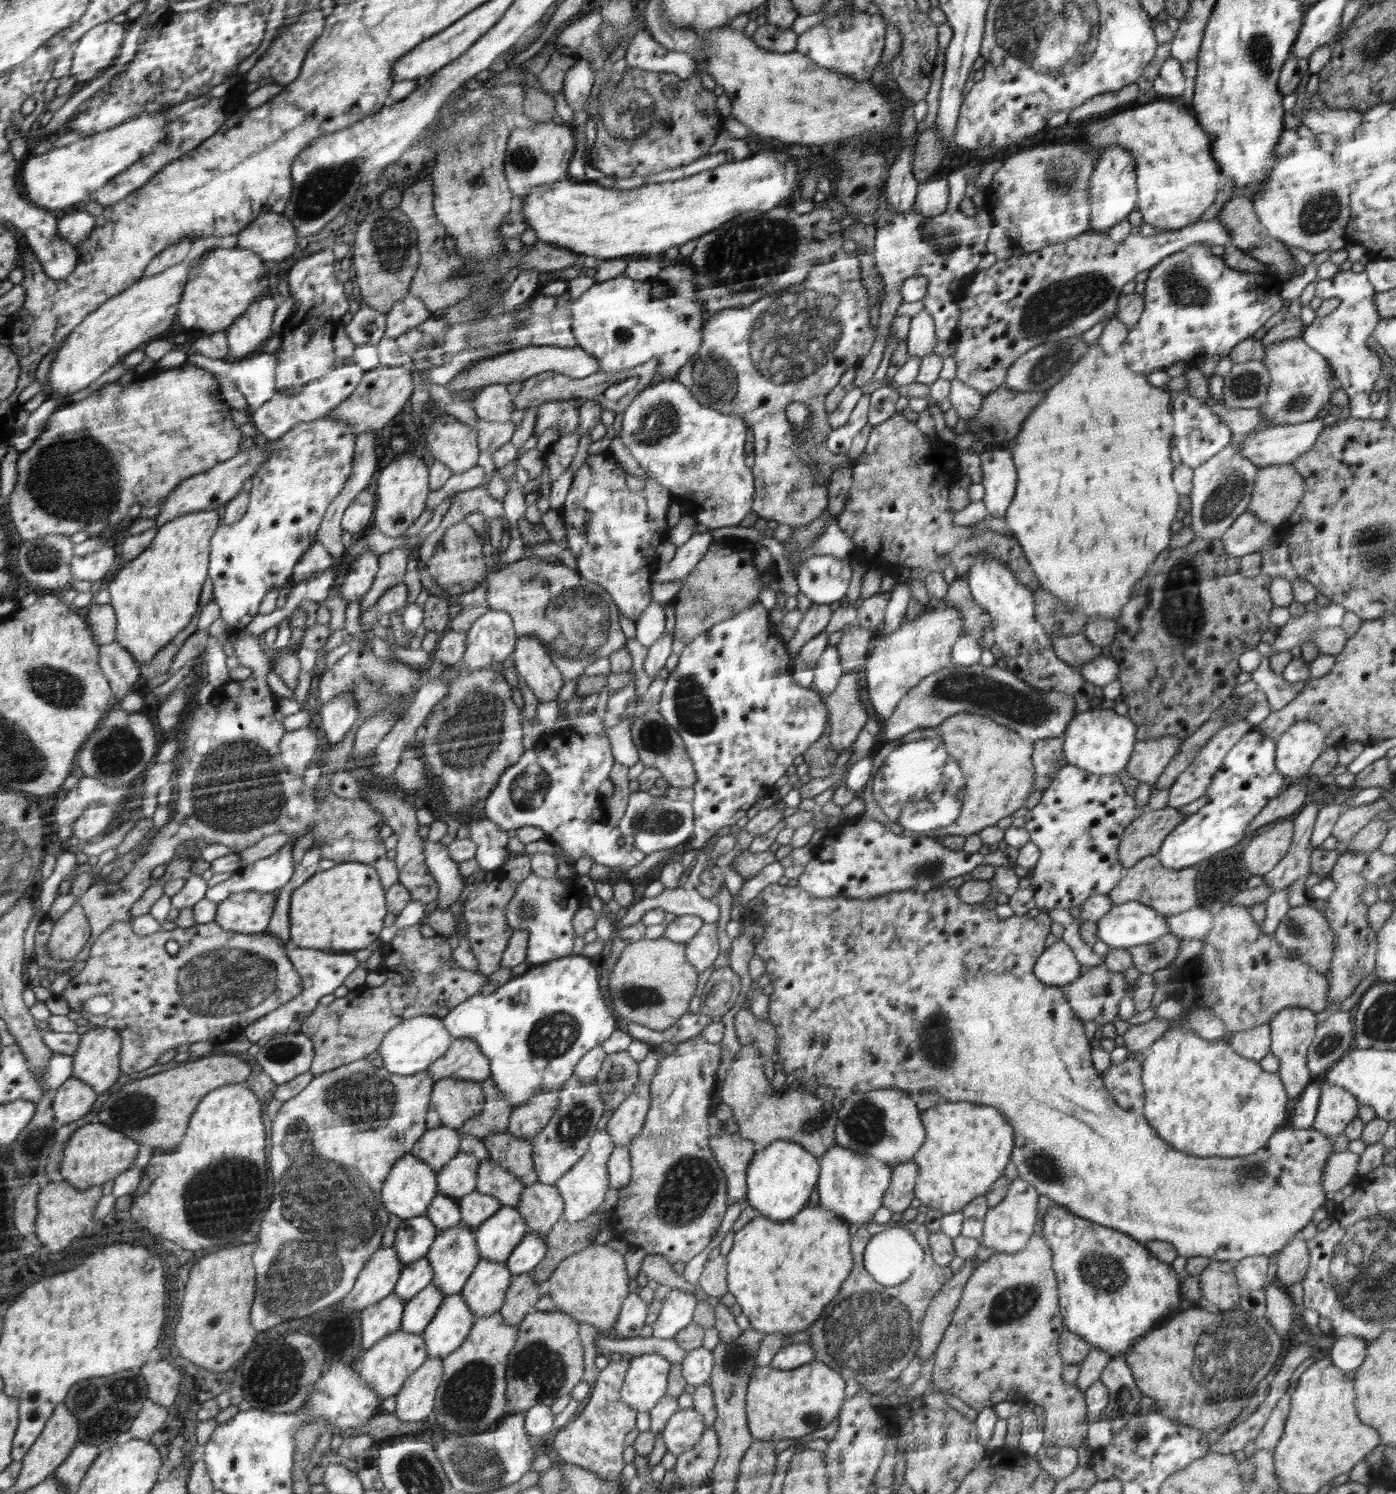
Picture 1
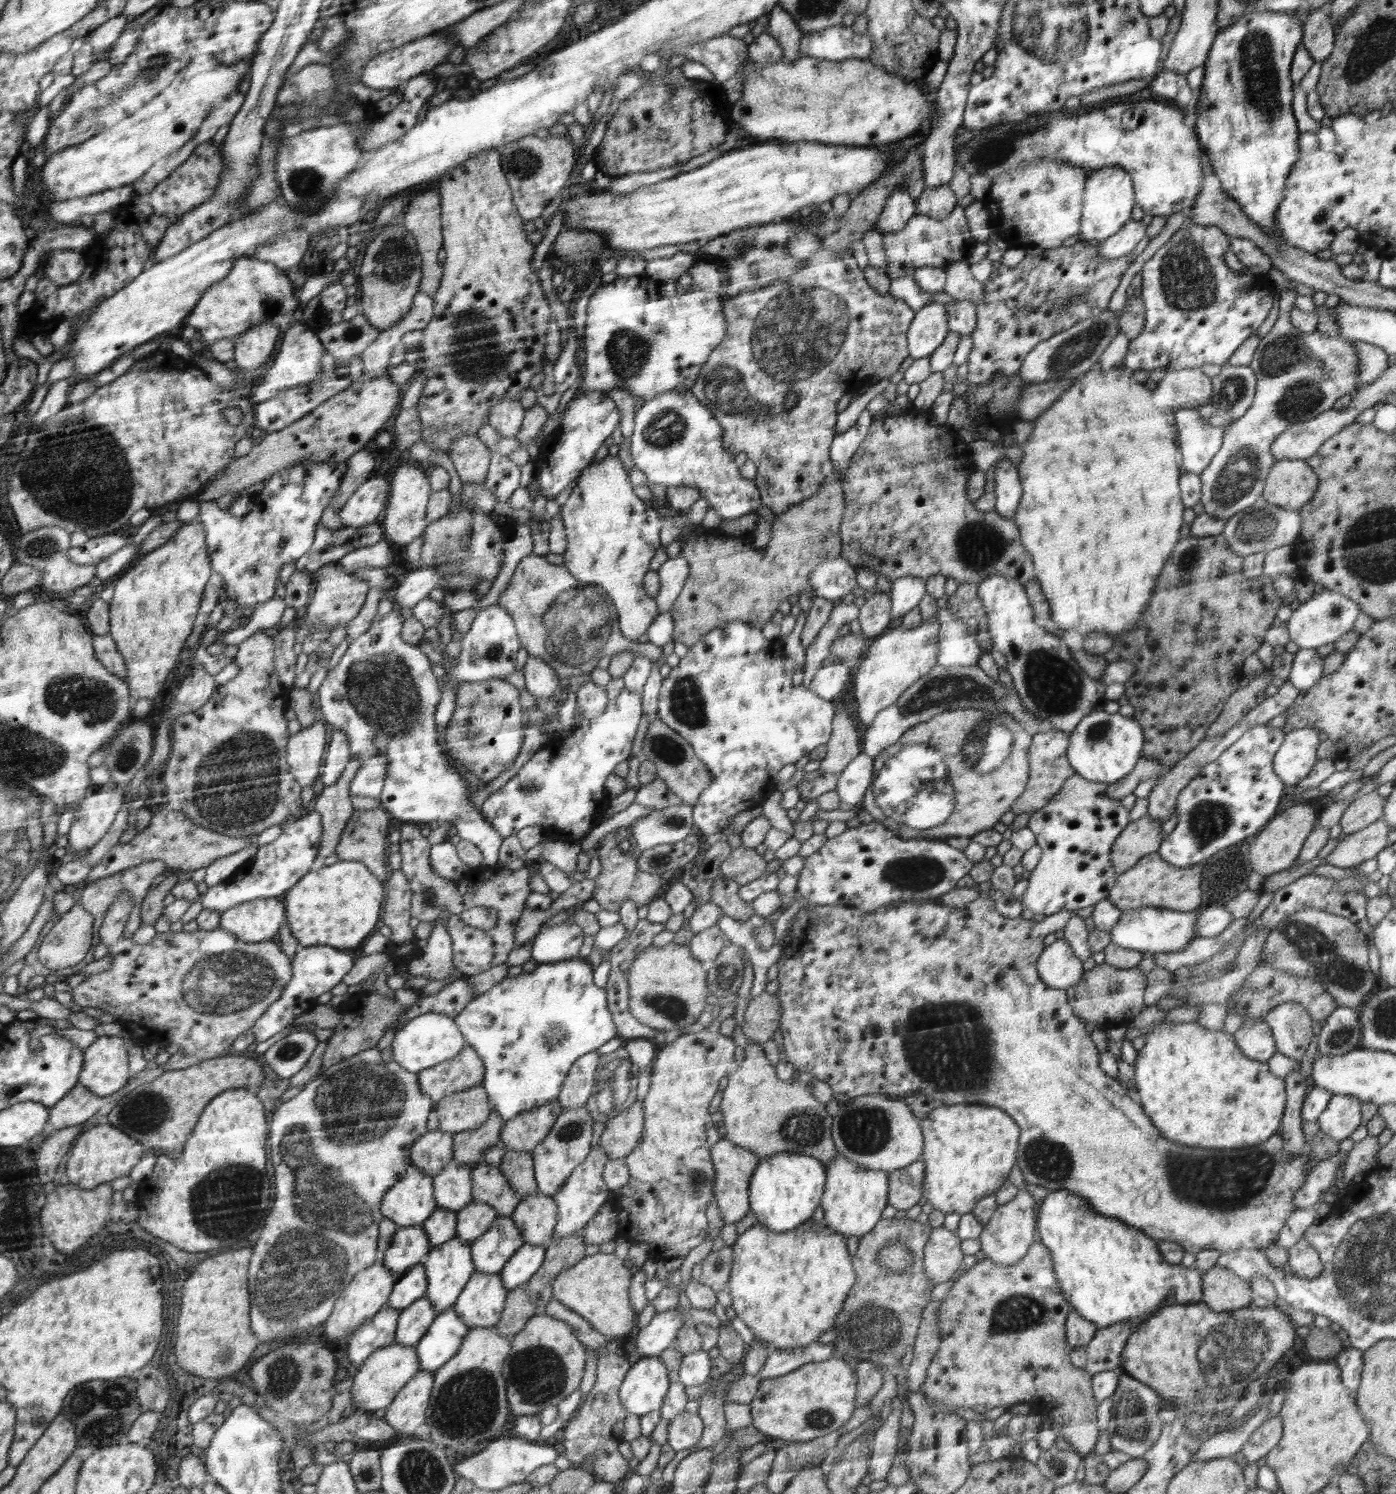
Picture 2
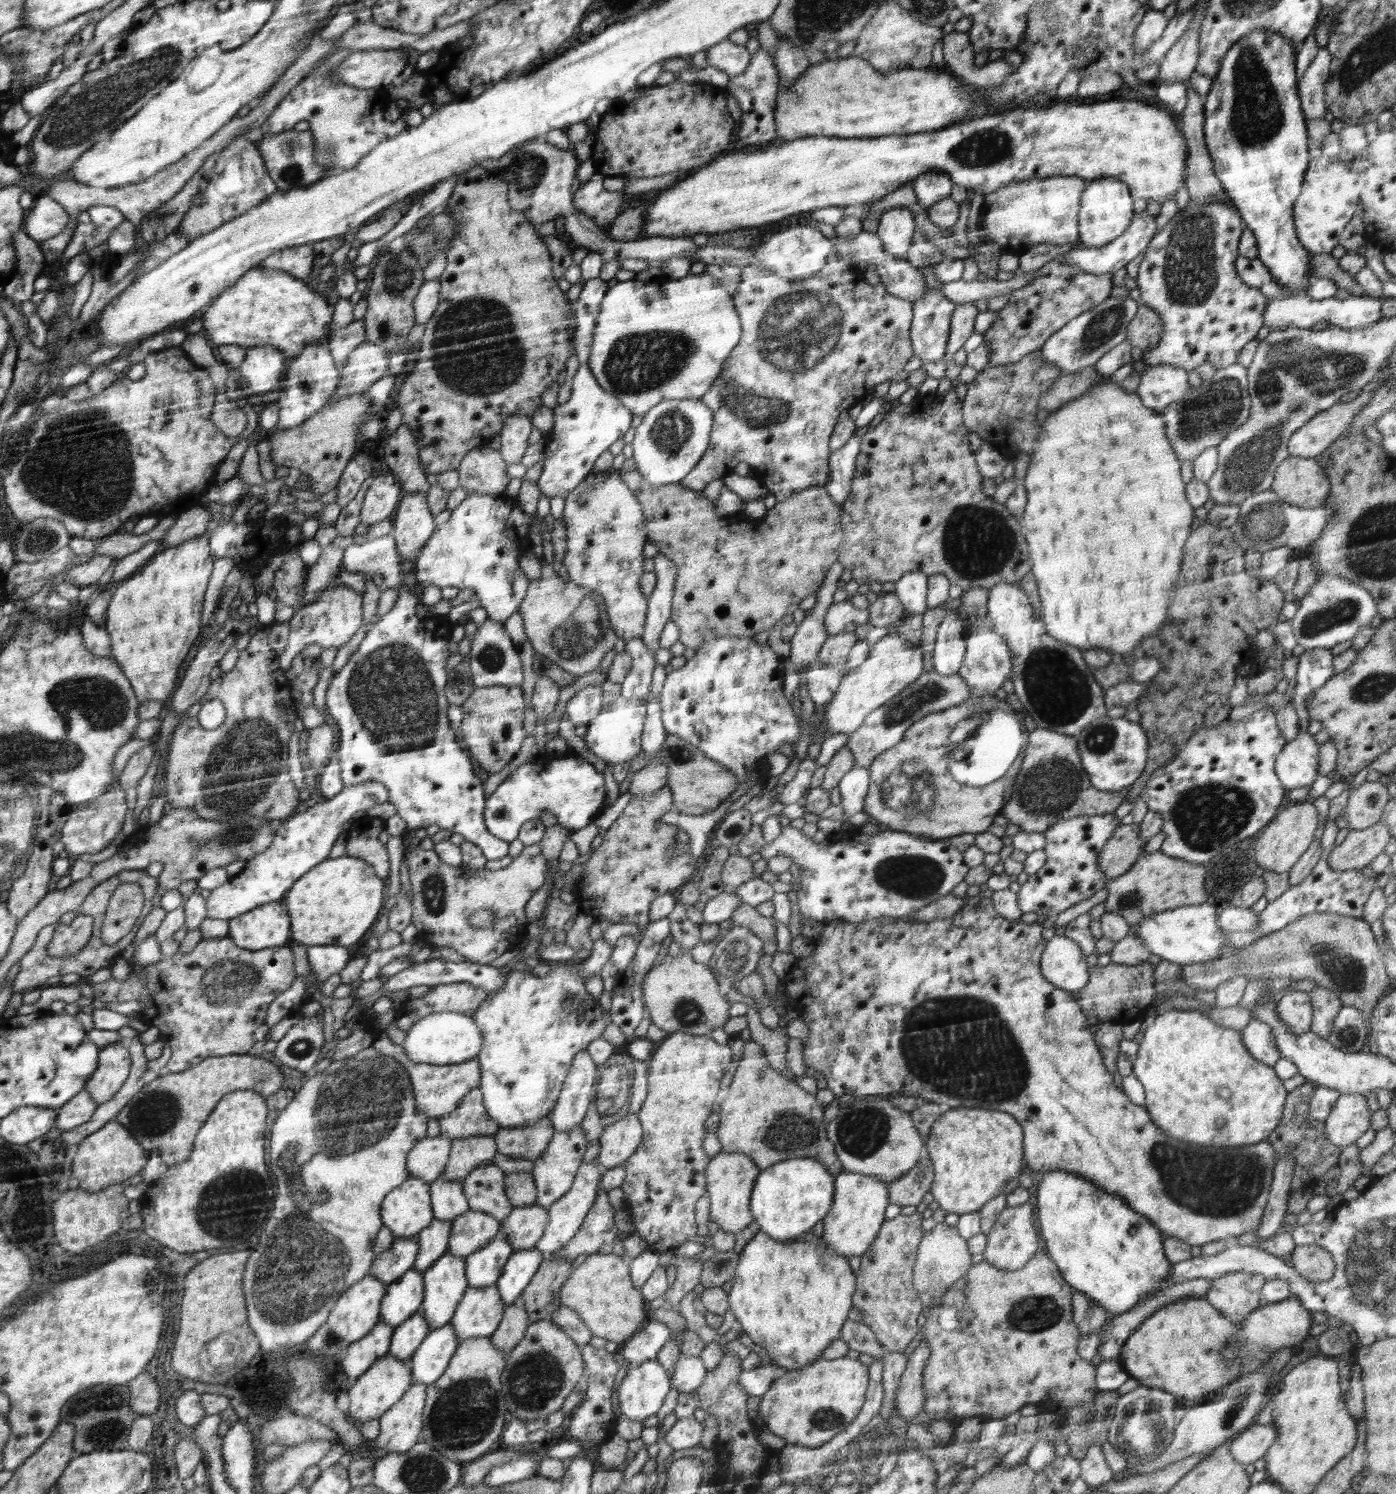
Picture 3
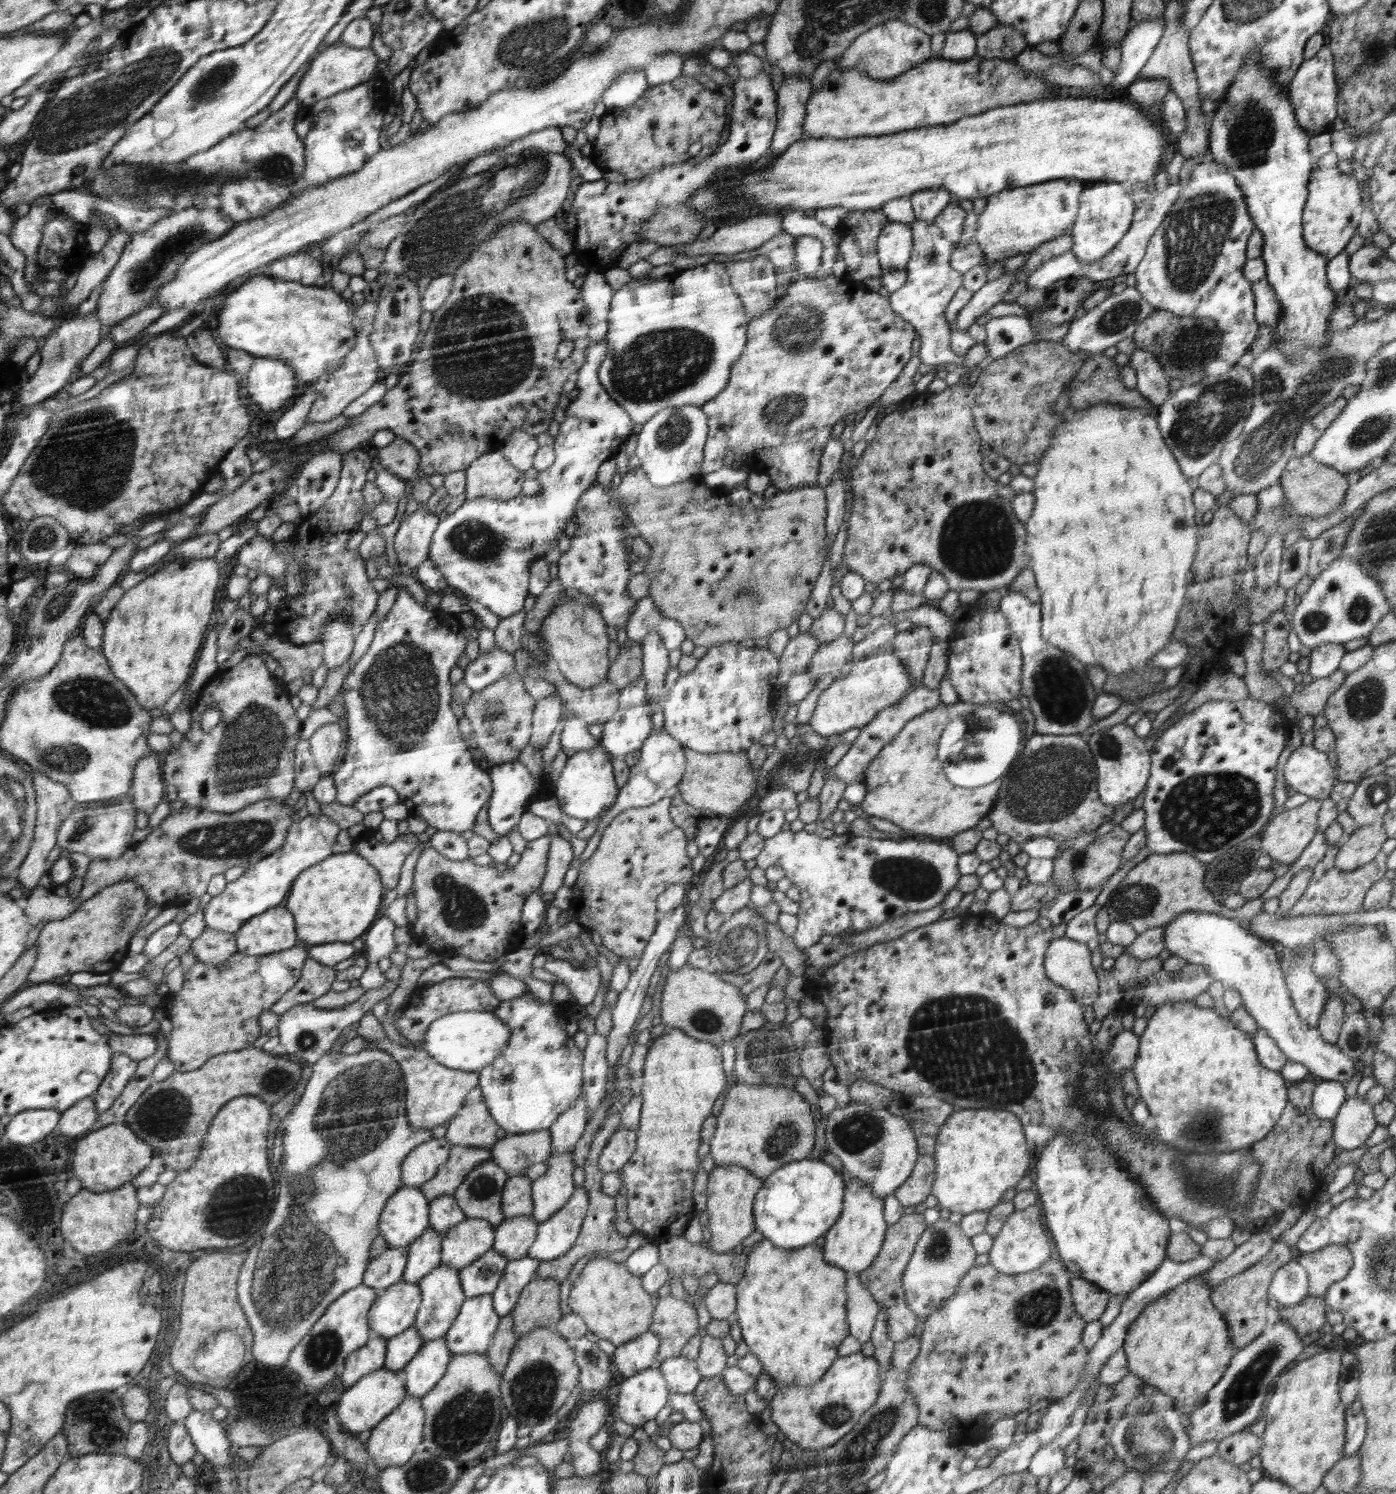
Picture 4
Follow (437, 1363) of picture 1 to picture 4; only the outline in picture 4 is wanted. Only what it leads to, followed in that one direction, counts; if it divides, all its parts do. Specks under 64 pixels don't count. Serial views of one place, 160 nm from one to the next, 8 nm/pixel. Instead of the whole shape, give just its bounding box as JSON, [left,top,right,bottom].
[366,1395,426,1470]

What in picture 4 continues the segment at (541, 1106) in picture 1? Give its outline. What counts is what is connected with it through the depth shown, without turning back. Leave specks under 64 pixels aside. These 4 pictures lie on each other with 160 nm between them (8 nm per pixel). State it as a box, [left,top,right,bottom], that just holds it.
[490,1129,552,1178]

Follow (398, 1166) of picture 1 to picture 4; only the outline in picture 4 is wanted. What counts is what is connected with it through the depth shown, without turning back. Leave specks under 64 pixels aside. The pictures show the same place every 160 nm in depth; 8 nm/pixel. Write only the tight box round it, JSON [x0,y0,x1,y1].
[379,1185,430,1249]

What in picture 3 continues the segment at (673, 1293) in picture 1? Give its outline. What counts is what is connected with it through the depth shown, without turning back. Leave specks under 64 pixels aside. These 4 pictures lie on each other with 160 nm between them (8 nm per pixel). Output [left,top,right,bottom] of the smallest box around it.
[619,1319,671,1366]

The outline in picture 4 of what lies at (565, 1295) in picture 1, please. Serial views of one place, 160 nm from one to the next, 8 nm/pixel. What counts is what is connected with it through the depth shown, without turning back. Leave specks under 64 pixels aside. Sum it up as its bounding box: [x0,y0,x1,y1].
[568,1255,654,1347]

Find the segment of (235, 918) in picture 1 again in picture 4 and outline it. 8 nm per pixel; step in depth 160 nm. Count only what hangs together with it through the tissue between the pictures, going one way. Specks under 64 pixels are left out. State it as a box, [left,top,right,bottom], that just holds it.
[233,905,300,956]

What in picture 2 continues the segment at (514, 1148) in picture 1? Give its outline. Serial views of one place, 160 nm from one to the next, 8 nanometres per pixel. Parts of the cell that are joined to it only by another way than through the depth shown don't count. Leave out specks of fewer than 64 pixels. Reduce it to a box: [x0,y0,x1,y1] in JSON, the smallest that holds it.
[498,1147,539,1198]

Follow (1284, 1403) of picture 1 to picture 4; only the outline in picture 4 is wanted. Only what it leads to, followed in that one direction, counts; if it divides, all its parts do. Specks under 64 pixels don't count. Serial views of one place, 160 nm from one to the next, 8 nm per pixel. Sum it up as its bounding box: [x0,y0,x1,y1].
[1216,1430,1261,1465]

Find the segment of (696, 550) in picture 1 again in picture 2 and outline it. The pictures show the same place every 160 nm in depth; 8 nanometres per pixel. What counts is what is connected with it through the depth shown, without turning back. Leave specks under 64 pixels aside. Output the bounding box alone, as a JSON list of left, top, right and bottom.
[655,556,689,612]

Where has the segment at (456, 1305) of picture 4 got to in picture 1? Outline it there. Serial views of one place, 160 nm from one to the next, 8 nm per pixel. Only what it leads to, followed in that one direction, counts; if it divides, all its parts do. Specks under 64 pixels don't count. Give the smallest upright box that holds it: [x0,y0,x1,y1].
[426,1222,482,1297]

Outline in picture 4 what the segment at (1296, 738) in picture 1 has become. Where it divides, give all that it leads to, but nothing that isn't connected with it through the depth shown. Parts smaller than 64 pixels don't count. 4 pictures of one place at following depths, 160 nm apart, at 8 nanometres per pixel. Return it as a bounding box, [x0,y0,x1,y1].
[1282,740,1335,799]

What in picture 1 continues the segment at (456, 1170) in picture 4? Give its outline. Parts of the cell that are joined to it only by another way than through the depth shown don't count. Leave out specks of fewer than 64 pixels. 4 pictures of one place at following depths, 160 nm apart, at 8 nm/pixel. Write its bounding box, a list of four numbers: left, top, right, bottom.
[460,1077,514,1139]

